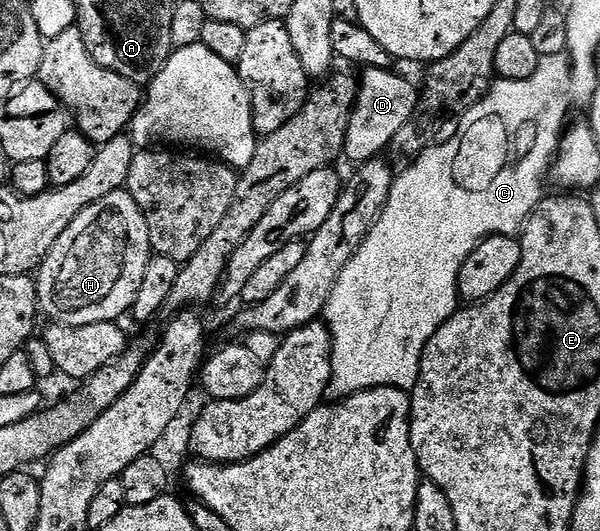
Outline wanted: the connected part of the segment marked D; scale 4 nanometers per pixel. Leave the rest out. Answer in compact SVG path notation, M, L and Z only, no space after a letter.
M364 69L358 81L356 106L350 115L350 127L346 131L343 156L355 163L363 163L381 156L383 149L392 144L394 135L406 127L418 100L417 86L412 86L392 69Z

